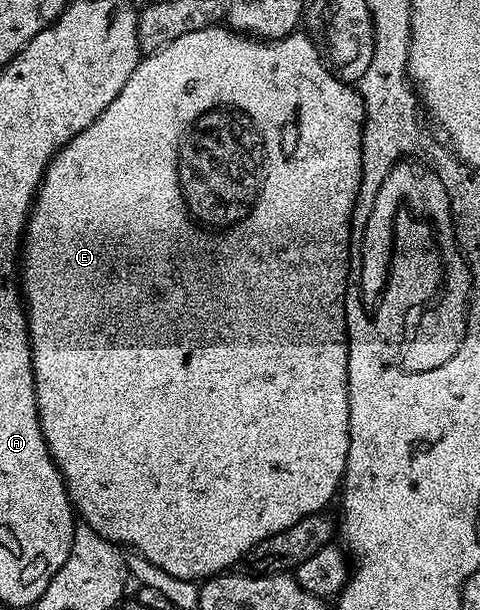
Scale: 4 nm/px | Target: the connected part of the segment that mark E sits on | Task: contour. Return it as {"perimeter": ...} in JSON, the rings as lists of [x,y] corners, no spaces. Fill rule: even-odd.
{"perimeter":[[[213,27],[213,28],[211,28],[211,29],[203,29],[203,30],[202,30],[202,31],[190,31],[190,32],[189,32],[189,33],[187,33],[187,34],[186,34],[186,35],[178,35],[178,39],[174,39],[174,40],[173,40],[173,41],[171,41],[171,42],[170,42],[170,44],[169,44],[169,45],[163,45],[163,47],[161,47],[161,49],[159,49],[159,50],[158,50],[158,52],[157,52],[157,53],[150,53],[150,54],[147,54],[147,55],[144,55],[144,56],[141,56],[141,59],[140,59],[140,62],[139,62],[139,63],[138,63],[138,64],[137,64],[137,65],[136,65],[136,66],[135,66],[135,67],[134,67],[134,75],[130,75],[130,79],[126,79],[126,87],[122,87],[122,91],[118,91],[118,99],[114,99],[114,103],[110,103],[110,107],[106,107],[106,111],[102,111],[102,115],[98,115],[98,119],[97,119],[97,120],[96,120],[96,121],[95,121],[95,122],[94,122],[94,123],[90,123],[90,127],[86,127],[86,131],[82,131],[82,132],[81,132],[81,133],[79,133],[79,134],[78,134],[78,135],[76,135],[76,136],[75,136],[75,137],[74,137],[74,139],[70,139],[70,143],[66,143],[66,147],[62,147],[62,148],[61,148],[61,149],[59,149],[59,151],[57,151],[57,153],[56,153],[56,155],[55,155],[55,157],[53,157],[53,158],[52,158],[52,161],[51,161],[51,162],[50,162],[50,163],[49,163],[49,164],[48,164],[48,170],[47,170],[47,171],[46,171],[46,172],[44,172],[44,178],[43,178],[43,179],[42,179],[42,183],[41,183],[41,184],[40,184],[40,189],[39,189],[39,191],[38,191],[38,192],[36,192],[36,200],[35,200],[35,201],[33,201],[33,203],[32,203],[32,211],[31,211],[31,213],[29,213],[29,214],[28,214],[28,225],[27,225],[27,226],[26,226],[26,227],[25,227],[25,228],[24,228],[24,239],[23,239],[23,242],[22,242],[22,264],[21,264],[21,265],[20,265],[20,266],[19,266],[19,271],[20,271],[20,284],[21,284],[21,286],[22,286],[22,296],[23,296],[23,298],[24,298],[24,307],[25,307],[25,310],[26,310],[26,312],[27,312],[27,315],[28,315],[28,338],[29,338],[29,339],[30,339],[30,343],[31,343],[31,344],[32,344],[32,370],[33,370],[33,371],[34,371],[34,387],[35,387],[35,388],[36,388],[36,406],[37,406],[37,407],[38,407],[38,419],[39,419],[39,420],[40,420],[40,426],[41,426],[41,427],[42,427],[42,435],[43,435],[43,436],[44,436],[44,438],[45,438],[45,439],[46,439],[46,447],[47,447],[47,448],[48,448],[48,450],[49,450],[49,451],[50,451],[50,455],[51,455],[51,456],[52,456],[52,458],[53,458],[53,459],[54,459],[54,463],[55,463],[55,464],[56,464],[56,466],[57,466],[57,467],[58,467],[58,471],[59,471],[59,472],[60,472],[60,474],[61,474],[61,475],[62,475],[62,479],[63,479],[63,480],[64,480],[64,485],[65,485],[65,486],[66,486],[66,487],[67,487],[67,489],[68,489],[68,498],[69,498],[69,499],[71,499],[71,501],[72,501],[72,507],[73,507],[73,510],[75,510],[75,512],[76,512],[76,513],[77,513],[77,514],[78,514],[78,517],[79,517],[79,520],[80,520],[80,521],[81,521],[81,522],[83,522],[83,524],[85,524],[85,525],[88,525],[88,526],[90,526],[90,528],[93,528],[93,529],[94,529],[94,531],[95,531],[95,532],[97,532],[97,533],[98,533],[98,535],[100,535],[100,536],[102,536],[102,537],[104,537],[104,538],[106,538],[106,539],[107,539],[107,540],[108,540],[108,541],[113,541],[113,542],[115,542],[115,543],[116,543],[116,544],[117,544],[117,545],[119,545],[119,546],[121,546],[121,547],[127,547],[127,545],[129,545],[129,547],[130,547],[130,549],[129,549],[129,550],[132,550],[132,551],[135,551],[135,552],[136,552],[136,553],[137,553],[137,554],[140,554],[140,555],[141,555],[141,556],[143,556],[143,557],[144,557],[144,558],[145,558],[145,559],[146,559],[146,560],[149,560],[149,561],[150,561],[150,563],[152,563],[152,564],[153,564],[153,565],[154,565],[154,566],[155,566],[155,567],[158,567],[158,568],[161,568],[161,569],[162,569],[162,571],[166,571],[166,572],[169,572],[169,573],[170,573],[170,575],[172,575],[172,576],[176,576],[176,577],[177,577],[177,578],[178,578],[178,579],[182,579],[182,580],[188,580],[188,581],[192,581],[192,582],[195,582],[195,583],[196,583],[196,582],[199,582],[199,581],[200,581],[200,580],[201,580],[201,579],[207,579],[207,578],[212,578],[212,577],[214,577],[214,576],[215,576],[215,575],[217,575],[217,574],[223,574],[223,573],[224,573],[224,572],[225,572],[225,571],[228,571],[228,570],[231,570],[231,569],[232,569],[232,568],[233,568],[233,566],[232,566],[232,564],[234,564],[234,563],[235,563],[235,561],[236,561],[236,564],[237,564],[237,562],[239,562],[239,561],[240,561],[240,560],[241,560],[241,558],[243,558],[243,556],[244,556],[244,553],[246,553],[246,552],[248,552],[248,551],[250,551],[250,549],[251,549],[251,548],[252,548],[252,547],[254,547],[254,546],[255,546],[255,545],[256,545],[256,544],[258,544],[258,542],[259,542],[259,541],[260,541],[260,540],[264,540],[264,539],[266,539],[266,537],[267,537],[267,536],[272,536],[272,535],[274,535],[274,534],[275,534],[275,533],[276,533],[276,532],[280,532],[280,531],[286,531],[286,529],[287,529],[287,528],[288,528],[288,527],[290,527],[290,526],[291,526],[291,525],[292,525],[292,524],[294,524],[294,523],[298,523],[298,521],[299,521],[299,520],[302,520],[302,519],[303,519],[303,517],[306,517],[306,516],[310,516],[310,515],[311,515],[311,514],[312,514],[312,513],[318,513],[318,512],[321,512],[321,511],[324,511],[324,510],[327,510],[327,509],[328,509],[328,507],[327,507],[327,505],[328,505],[328,500],[330,500],[330,499],[331,499],[331,497],[332,497],[332,496],[333,496],[333,497],[332,497],[332,500],[333,500],[333,498],[335,498],[335,497],[336,497],[336,496],[337,496],[337,493],[338,493],[338,490],[339,490],[339,489],[340,489],[340,488],[341,488],[341,485],[342,485],[342,482],[343,482],[343,479],[344,479],[344,470],[345,470],[345,469],[347,469],[347,467],[348,467],[348,420],[349,420],[349,419],[350,419],[350,411],[349,411],[349,410],[348,410],[348,316],[347,316],[347,315],[346,315],[346,307],[345,307],[345,306],[344,306],[344,300],[345,300],[345,299],[346,299],[346,291],[347,291],[347,290],[348,290],[348,272],[349,272],[349,271],[350,271],[350,259],[349,259],[349,258],[348,258],[348,241],[349,241],[349,240],[350,240],[350,239],[351,239],[351,237],[352,237],[352,222],[351,222],[351,220],[352,220],[352,212],[353,212],[353,211],[354,211],[354,203],[355,203],[355,202],[356,202],[356,196],[357,196],[357,195],[358,195],[358,191],[359,191],[359,190],[360,190],[360,184],[361,184],[361,183],[362,183],[362,131],[363,131],[363,130],[364,130],[364,104],[363,104],[363,103],[362,103],[362,99],[361,99],[361,98],[360,98],[360,90],[359,90],[359,88],[356,88],[356,87],[353,87],[353,86],[352,86],[352,85],[351,85],[351,84],[349,84],[349,82],[346,82],[346,81],[343,81],[343,80],[342,80],[342,79],[341,79],[341,77],[337,77],[337,76],[336,76],[336,74],[335,74],[335,73],[333,73],[333,72],[332,72],[332,70],[331,70],[331,68],[329,68],[329,66],[328,66],[328,65],[327,65],[327,64],[326,64],[326,62],[325,62],[325,60],[324,60],[324,58],[323,58],[323,56],[322,56],[322,53],[321,53],[321,50],[320,50],[320,49],[319,49],[319,48],[318,48],[318,46],[317,46],[317,44],[316,44],[316,42],[315,42],[315,40],[313,40],[313,38],[312,38],[312,37],[311,37],[311,36],[309,36],[309,34],[308,34],[308,33],[307,33],[307,32],[304,32],[304,31],[295,31],[295,32],[292,32],[292,33],[291,33],[291,34],[289,34],[289,36],[288,36],[288,37],[284,37],[284,38],[278,38],[278,39],[276,39],[276,40],[261,40],[261,39],[257,39],[257,38],[256,38],[256,37],[254,37],[254,36],[249,36],[249,35],[241,35],[241,34],[240,34],[240,33],[238,33],[238,32],[235,32],[235,31],[233,31],[233,30],[232,30],[232,29],[231,29],[231,28],[228,28],[228,27]],[[236,489],[240,489],[240,493],[244,493],[244,501],[240,501],[240,493],[236,493]],[[236,501],[240,501],[240,505],[236,505]]]}

